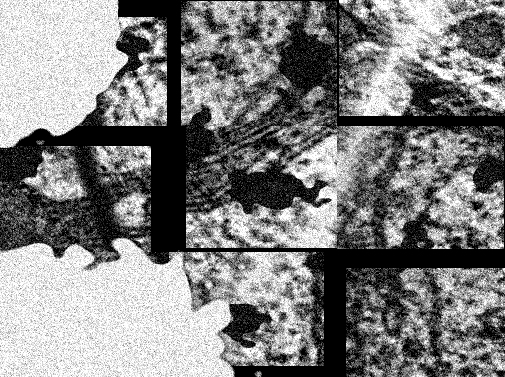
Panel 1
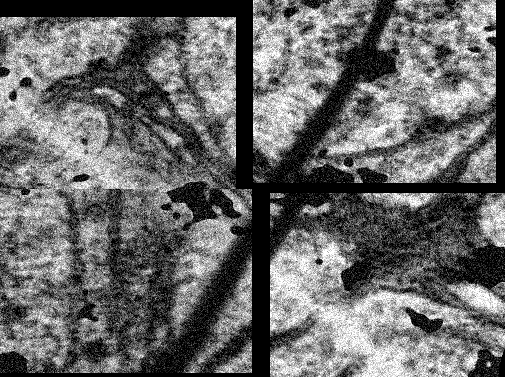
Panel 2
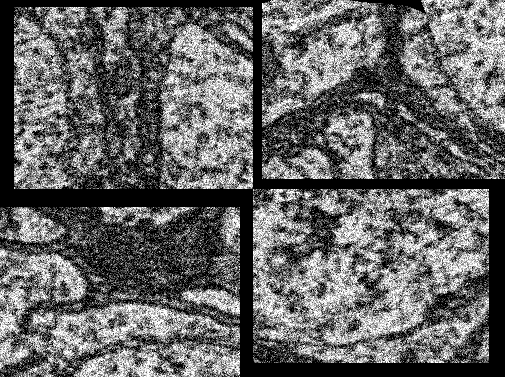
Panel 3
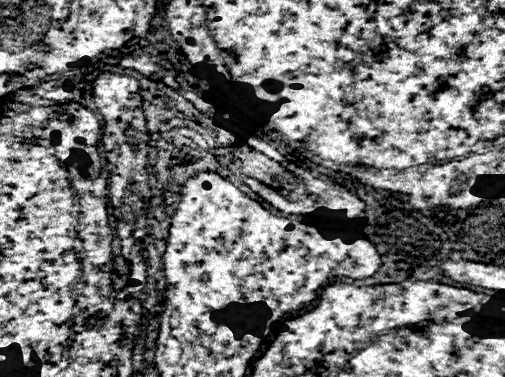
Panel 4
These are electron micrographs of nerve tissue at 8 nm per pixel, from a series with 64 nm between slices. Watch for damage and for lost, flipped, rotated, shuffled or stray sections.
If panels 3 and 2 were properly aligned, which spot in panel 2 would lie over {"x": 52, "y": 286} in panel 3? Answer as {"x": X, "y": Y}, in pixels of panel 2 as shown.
{"x": 314, "y": 269}

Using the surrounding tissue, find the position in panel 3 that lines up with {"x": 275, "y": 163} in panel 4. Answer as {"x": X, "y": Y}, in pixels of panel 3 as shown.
{"x": 500, "y": 163}

